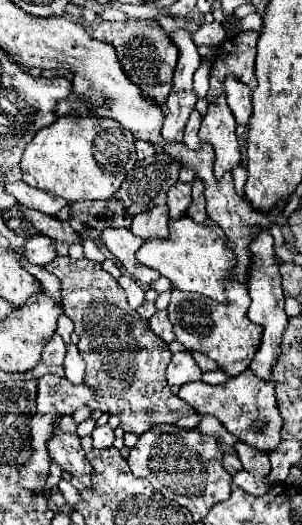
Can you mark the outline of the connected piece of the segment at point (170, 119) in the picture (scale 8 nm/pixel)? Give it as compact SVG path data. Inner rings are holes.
M193 90L185 94L169 94L167 114L161 128L161 136L165 138L165 142L183 142L185 124L195 108L195 102L197 98Z

